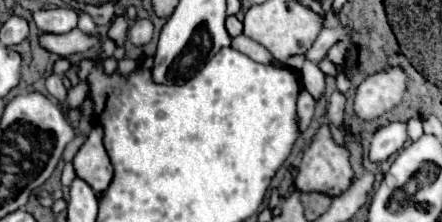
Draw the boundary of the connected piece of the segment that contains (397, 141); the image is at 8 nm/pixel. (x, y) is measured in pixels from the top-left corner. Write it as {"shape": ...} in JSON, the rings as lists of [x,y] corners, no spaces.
{"shape":[[[391,122],[387,126],[381,126],[373,134],[371,148],[369,148],[369,158],[373,162],[383,162],[391,154],[401,150],[405,140],[407,140],[407,124],[403,124],[403,122]]]}

